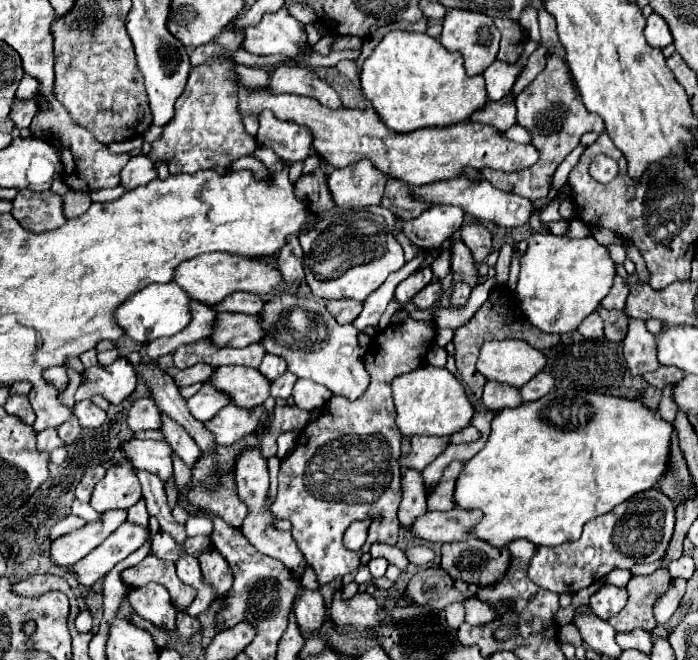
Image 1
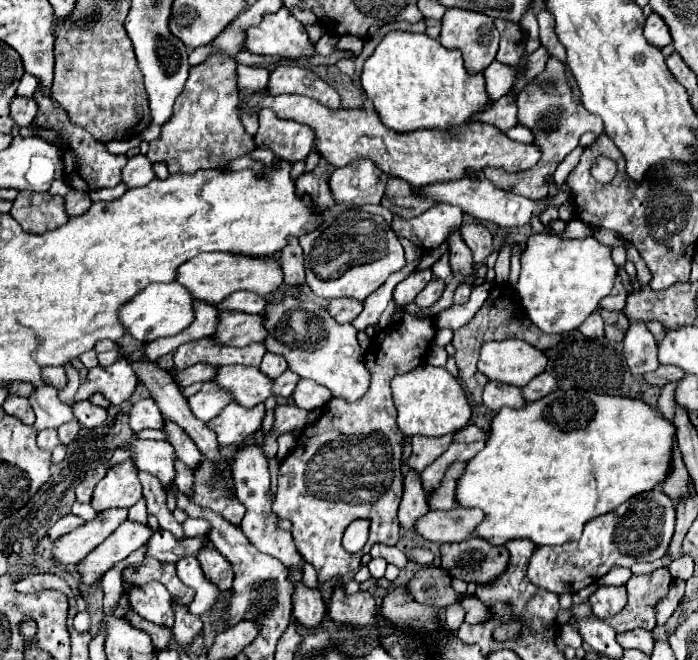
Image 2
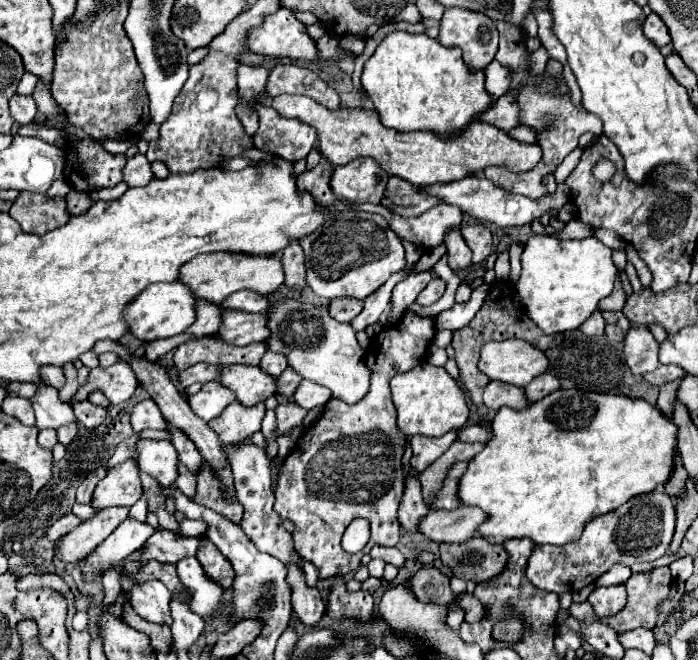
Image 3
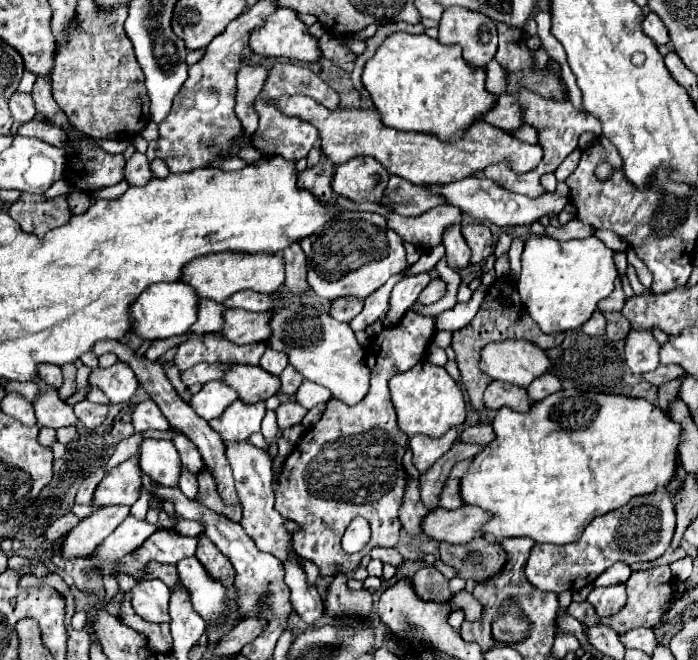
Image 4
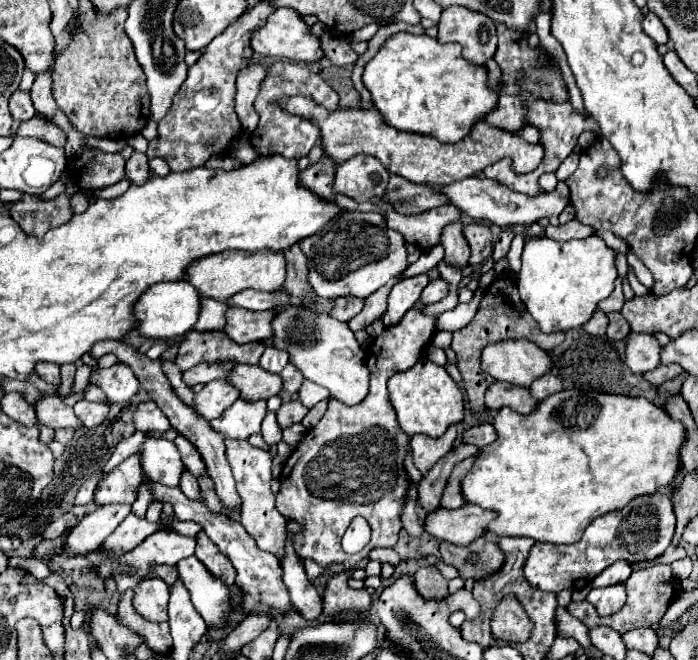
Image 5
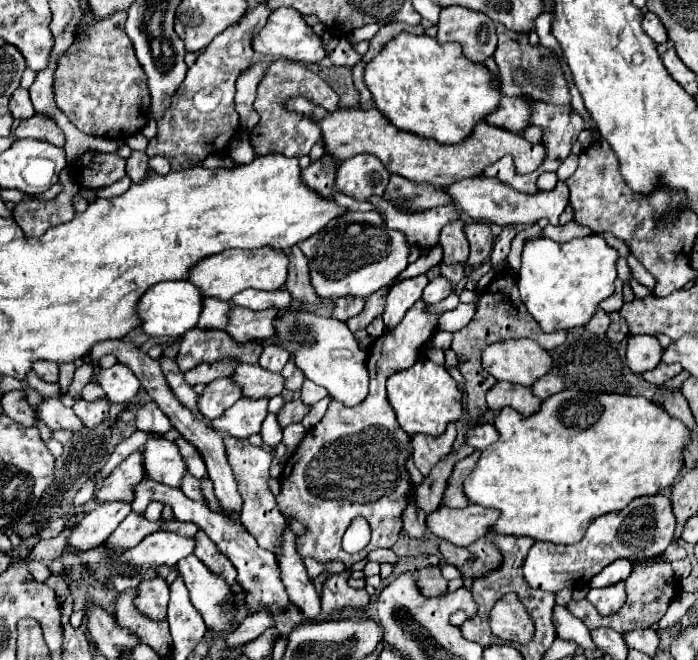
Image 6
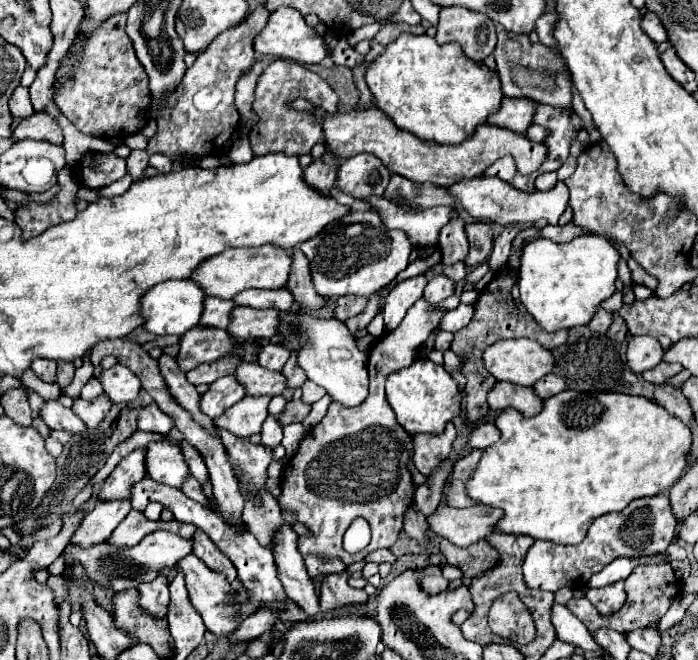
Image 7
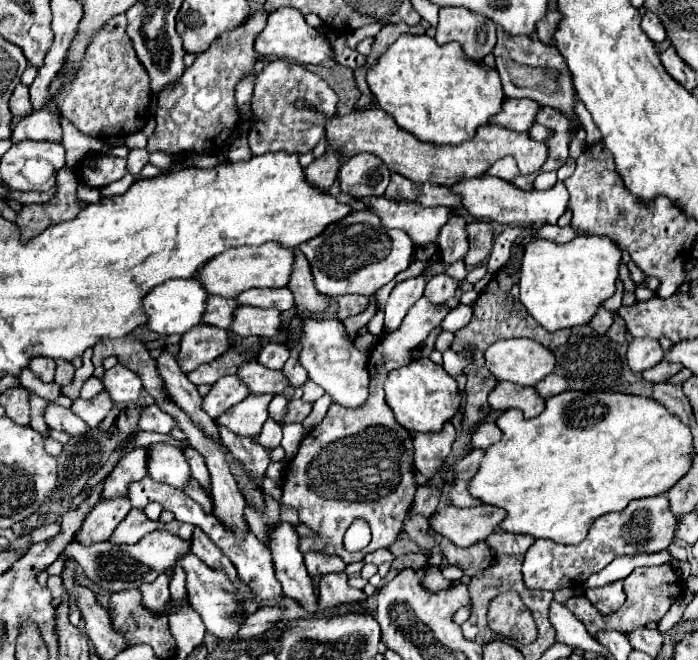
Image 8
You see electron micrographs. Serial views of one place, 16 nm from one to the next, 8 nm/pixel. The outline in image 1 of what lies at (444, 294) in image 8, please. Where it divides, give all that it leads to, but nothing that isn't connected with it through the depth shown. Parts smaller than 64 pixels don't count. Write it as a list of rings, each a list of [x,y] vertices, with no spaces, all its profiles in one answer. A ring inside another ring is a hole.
[[[430,282],[426,288],[422,288],[414,298],[412,298],[412,304],[420,310],[426,310],[430,308],[440,296],[440,282]]]

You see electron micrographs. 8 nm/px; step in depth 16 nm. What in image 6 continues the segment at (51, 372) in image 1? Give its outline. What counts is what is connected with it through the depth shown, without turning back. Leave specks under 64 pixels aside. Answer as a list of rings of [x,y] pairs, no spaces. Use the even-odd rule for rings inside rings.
[[[36,362],[34,364],[34,372],[40,374],[40,378],[44,382],[50,382],[50,384],[58,384],[58,366],[54,362]]]

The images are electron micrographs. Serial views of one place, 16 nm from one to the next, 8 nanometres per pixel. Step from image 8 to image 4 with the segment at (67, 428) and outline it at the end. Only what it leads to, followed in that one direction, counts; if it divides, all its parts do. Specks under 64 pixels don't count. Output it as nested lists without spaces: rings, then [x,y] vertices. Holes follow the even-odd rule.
[[[58,390],[38,392],[32,402],[36,412],[36,426],[38,428],[62,428],[70,424],[78,424],[78,418],[72,412],[72,406],[58,398]]]

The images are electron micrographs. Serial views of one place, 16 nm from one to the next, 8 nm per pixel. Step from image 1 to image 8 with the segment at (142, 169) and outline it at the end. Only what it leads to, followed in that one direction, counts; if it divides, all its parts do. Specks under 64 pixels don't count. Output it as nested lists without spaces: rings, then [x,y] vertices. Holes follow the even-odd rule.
[[[130,150],[130,154],[128,154],[126,160],[128,160],[128,172],[134,178],[138,178],[140,172],[142,172],[142,168],[148,164],[148,152],[146,150]]]

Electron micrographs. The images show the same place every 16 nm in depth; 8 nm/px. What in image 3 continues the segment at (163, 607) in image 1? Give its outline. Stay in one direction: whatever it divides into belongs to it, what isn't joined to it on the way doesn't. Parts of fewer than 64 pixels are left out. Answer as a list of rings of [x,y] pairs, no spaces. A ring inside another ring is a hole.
[[[152,580],[148,584],[140,584],[140,588],[132,588],[132,608],[136,614],[140,614],[144,620],[156,622],[156,624],[172,624],[170,614],[170,592],[160,584],[158,580]]]

